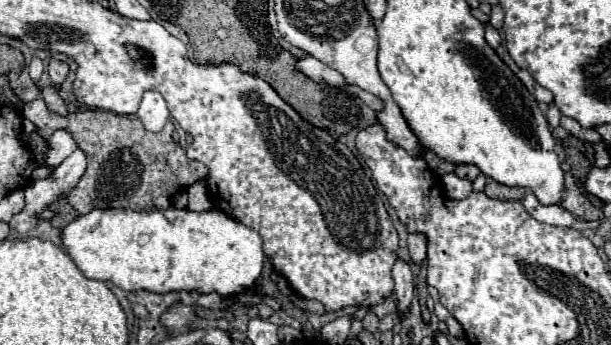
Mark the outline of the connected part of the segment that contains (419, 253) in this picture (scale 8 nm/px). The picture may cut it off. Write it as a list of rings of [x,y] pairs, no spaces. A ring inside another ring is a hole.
[[[418,232],[408,234],[408,250],[410,250],[412,262],[420,264],[426,258],[426,236]]]

